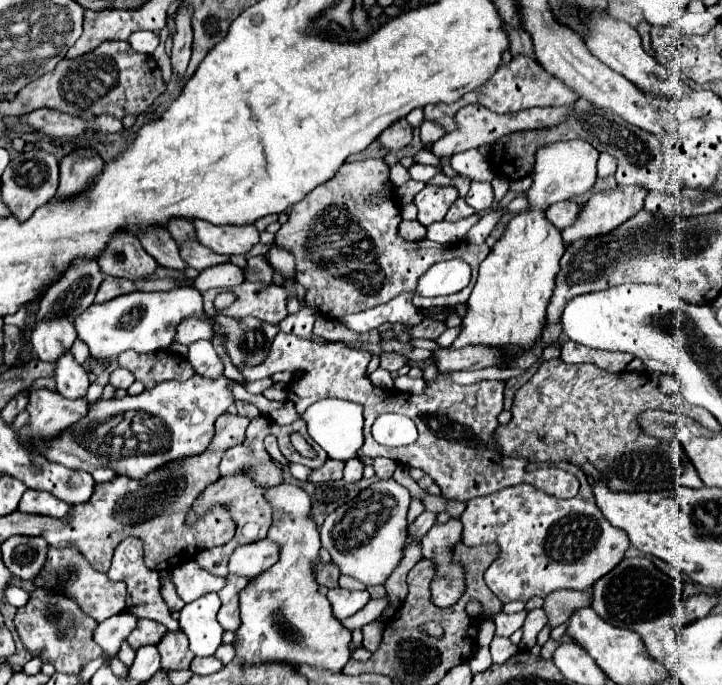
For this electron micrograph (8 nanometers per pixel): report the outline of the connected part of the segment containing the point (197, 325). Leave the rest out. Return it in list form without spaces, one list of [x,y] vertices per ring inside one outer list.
[[[184,320],[178,326],[178,334],[176,334],[174,342],[190,346],[196,340],[212,340],[212,336],[214,336],[214,332],[212,332],[212,326],[209,322],[204,320],[202,322],[200,320]]]

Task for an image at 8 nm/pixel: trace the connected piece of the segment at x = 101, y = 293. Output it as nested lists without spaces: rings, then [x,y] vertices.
[[[106,276],[104,282],[98,288],[98,294],[96,294],[94,302],[102,304],[102,302],[108,302],[108,300],[120,296],[120,294],[128,294],[132,290],[136,290],[136,286],[132,284],[132,280],[128,280],[128,278],[122,280],[122,278],[116,278],[116,276]]]

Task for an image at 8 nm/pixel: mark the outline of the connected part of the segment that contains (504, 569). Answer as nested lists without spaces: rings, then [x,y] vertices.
[[[570,462],[552,466],[578,478],[580,490],[574,498],[562,500],[530,484],[518,484],[468,500],[460,516],[464,524],[462,542],[466,546],[496,544],[500,548],[498,558],[484,572],[484,582],[502,604],[512,600],[526,602],[532,596],[544,598],[554,590],[588,590],[624,558],[630,546],[626,534],[610,526],[598,510],[586,474]]]

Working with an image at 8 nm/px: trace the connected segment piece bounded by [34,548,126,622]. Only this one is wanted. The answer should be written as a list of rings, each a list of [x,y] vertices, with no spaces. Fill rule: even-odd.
[[[50,548],[48,550],[48,560],[44,570],[40,572],[40,576],[34,580],[36,586],[46,586],[46,588],[54,588],[58,592],[66,592],[68,596],[76,598],[80,606],[84,606],[84,612],[90,614],[96,622],[102,622],[118,612],[122,612],[126,608],[124,598],[126,598],[126,584],[124,582],[110,582],[110,578],[98,570],[94,570],[84,556],[74,550],[74,548],[66,548],[66,550],[56,550]]]

